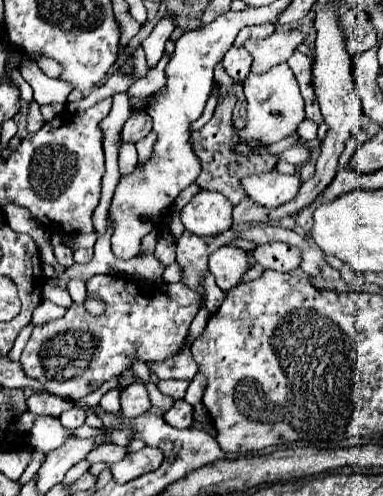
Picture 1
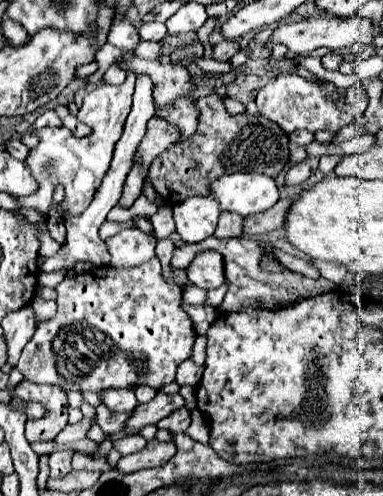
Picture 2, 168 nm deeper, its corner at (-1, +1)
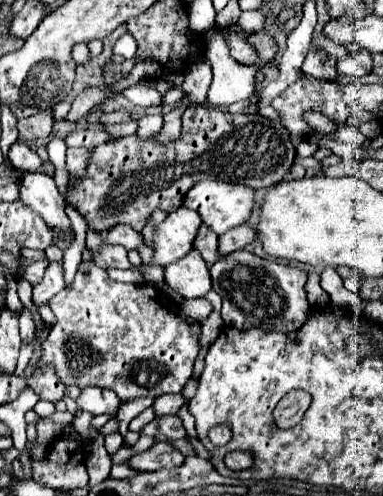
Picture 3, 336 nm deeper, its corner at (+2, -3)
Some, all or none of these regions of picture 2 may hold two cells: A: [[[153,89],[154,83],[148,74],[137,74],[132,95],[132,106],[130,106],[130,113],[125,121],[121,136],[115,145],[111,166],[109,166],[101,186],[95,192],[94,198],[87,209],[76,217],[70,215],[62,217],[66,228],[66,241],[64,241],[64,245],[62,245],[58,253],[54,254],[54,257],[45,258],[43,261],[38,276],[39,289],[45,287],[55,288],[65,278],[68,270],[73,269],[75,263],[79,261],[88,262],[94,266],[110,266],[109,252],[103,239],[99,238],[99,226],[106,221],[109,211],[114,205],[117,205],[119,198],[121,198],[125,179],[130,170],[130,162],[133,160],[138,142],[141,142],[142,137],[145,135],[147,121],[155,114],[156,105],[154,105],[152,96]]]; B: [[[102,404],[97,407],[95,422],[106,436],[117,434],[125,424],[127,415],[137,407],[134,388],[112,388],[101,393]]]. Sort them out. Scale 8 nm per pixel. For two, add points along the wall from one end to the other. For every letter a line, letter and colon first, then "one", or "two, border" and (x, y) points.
A: two, border (40, 270), (49, 271), (63, 267), (67, 270)
B: two, border (102, 404), (105, 404), (118, 414), (126, 415)

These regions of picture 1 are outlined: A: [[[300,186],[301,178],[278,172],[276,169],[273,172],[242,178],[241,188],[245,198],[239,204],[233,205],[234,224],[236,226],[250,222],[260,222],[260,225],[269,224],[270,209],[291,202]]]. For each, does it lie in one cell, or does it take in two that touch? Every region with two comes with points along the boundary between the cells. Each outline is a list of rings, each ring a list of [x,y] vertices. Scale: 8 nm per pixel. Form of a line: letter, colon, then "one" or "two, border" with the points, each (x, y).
A: two, border (245, 197), (257, 203), (269, 210)

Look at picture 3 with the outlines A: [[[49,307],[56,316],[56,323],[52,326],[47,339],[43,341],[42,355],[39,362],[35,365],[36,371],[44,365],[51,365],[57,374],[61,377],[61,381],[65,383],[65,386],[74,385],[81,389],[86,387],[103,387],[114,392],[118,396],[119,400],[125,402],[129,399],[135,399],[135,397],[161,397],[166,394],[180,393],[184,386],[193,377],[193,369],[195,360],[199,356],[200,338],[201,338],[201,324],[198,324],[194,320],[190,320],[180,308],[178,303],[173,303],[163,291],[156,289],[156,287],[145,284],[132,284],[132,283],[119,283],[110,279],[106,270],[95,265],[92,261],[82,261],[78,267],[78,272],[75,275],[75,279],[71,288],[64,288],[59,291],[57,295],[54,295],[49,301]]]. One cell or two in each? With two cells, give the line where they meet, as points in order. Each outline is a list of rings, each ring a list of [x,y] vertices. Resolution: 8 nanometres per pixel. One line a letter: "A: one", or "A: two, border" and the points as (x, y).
A: one

